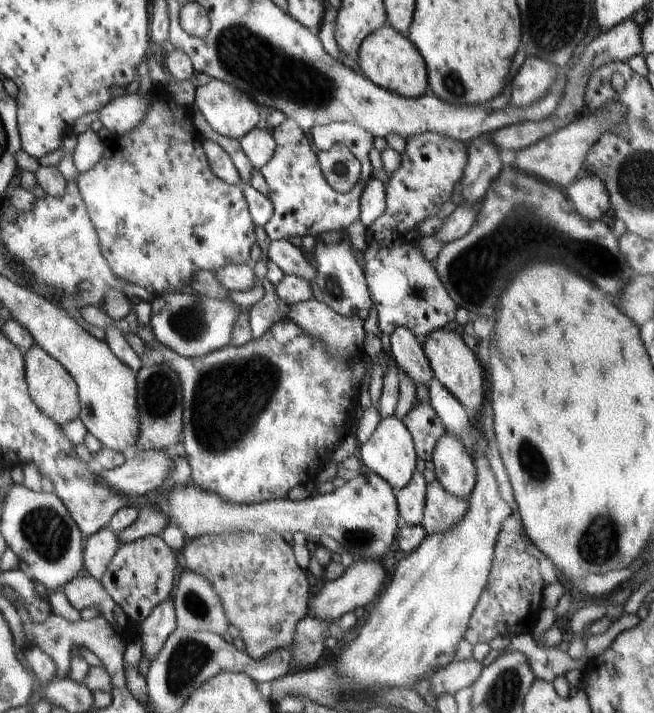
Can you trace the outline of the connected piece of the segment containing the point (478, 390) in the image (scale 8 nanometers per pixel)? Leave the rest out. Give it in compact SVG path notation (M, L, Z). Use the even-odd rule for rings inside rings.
M446 329L432 331L426 336L423 351L440 384L455 396L473 417L478 416L486 397L486 368L483 358L476 355L456 331Z

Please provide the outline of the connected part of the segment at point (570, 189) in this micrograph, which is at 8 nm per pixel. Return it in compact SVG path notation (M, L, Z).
M583 172L566 187L566 194L574 208L589 221L600 221L610 208L605 184L598 178Z

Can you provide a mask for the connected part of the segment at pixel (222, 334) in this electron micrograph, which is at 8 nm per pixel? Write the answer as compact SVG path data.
M182 292L155 296L150 304L153 335L166 348L187 359L201 357L232 344L231 331L241 311L232 299L213 299L206 295Z

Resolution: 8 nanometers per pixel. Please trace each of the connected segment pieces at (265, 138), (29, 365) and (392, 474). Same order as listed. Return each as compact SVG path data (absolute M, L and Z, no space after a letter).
M265 127L252 129L239 138L244 154L254 169L260 170L274 156L277 144L270 130Z
M36 344L32 345L32 348L29 348L23 355L28 392L34 404L59 425L72 419L78 419L81 408L77 386L68 371L41 346Z
M395 416L380 419L368 442L358 448L358 457L362 464L372 470L372 473L380 476L394 489L404 488L416 470L417 454L412 435L402 420Z

